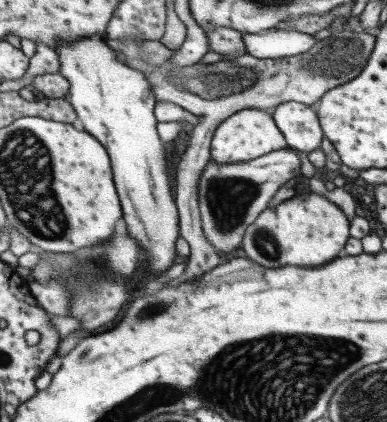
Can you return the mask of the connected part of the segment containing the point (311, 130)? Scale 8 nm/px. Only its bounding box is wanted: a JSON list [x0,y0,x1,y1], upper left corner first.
[270,102,324,152]

